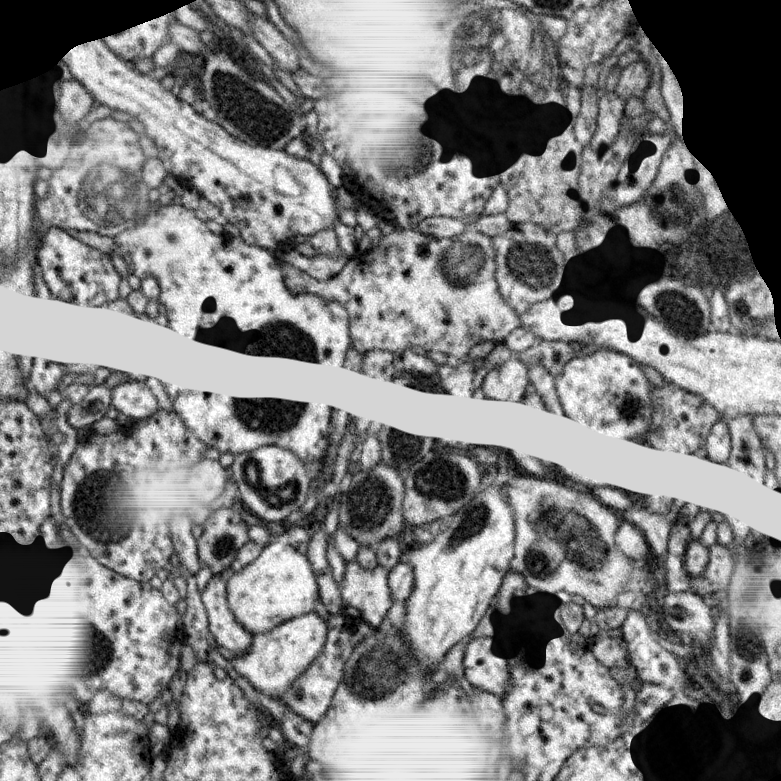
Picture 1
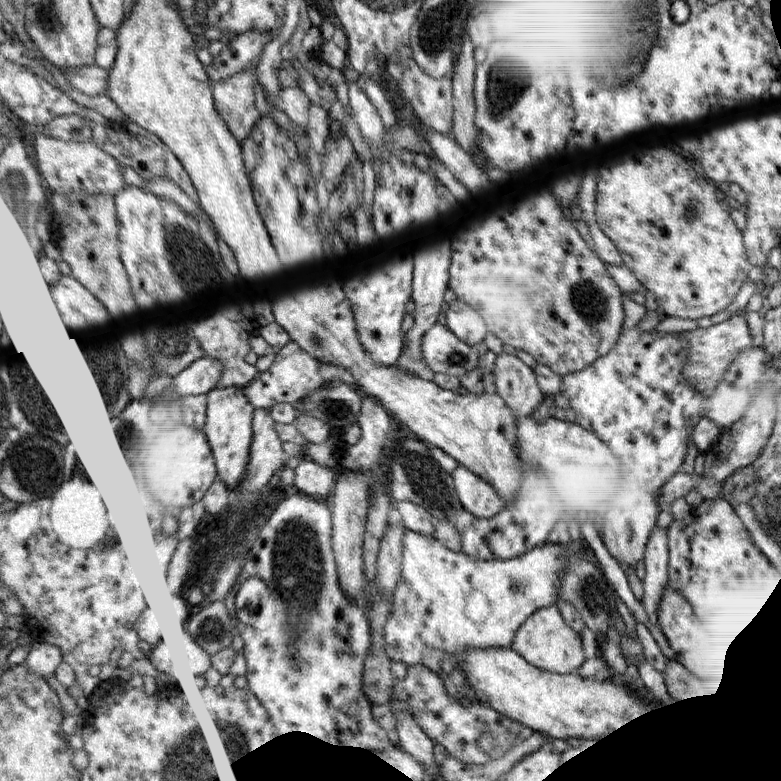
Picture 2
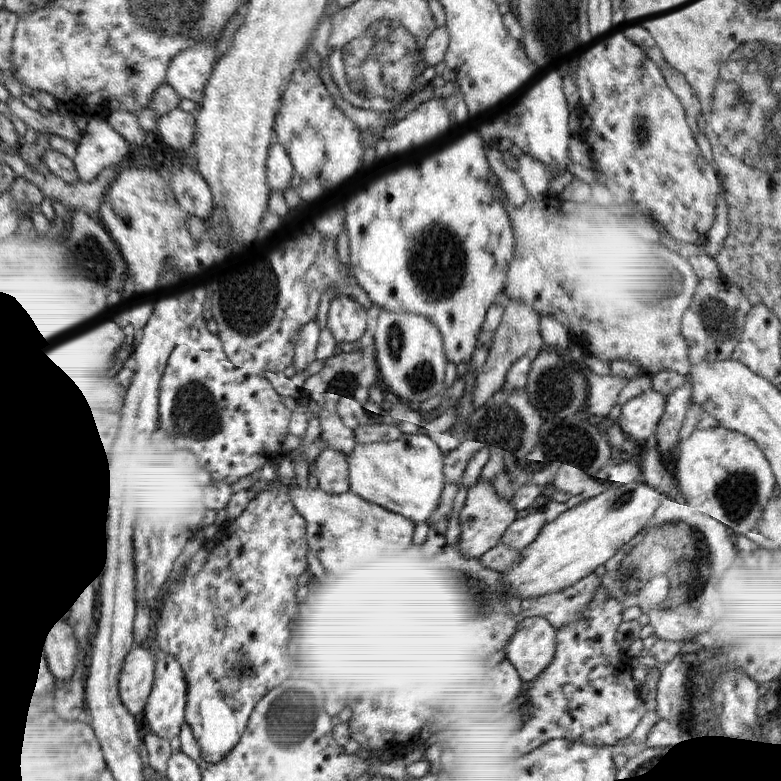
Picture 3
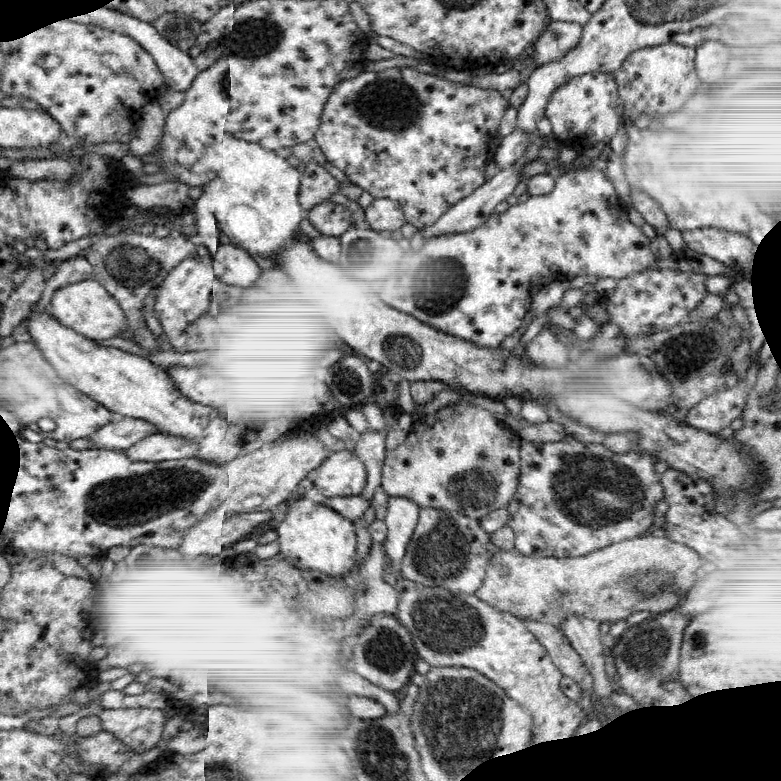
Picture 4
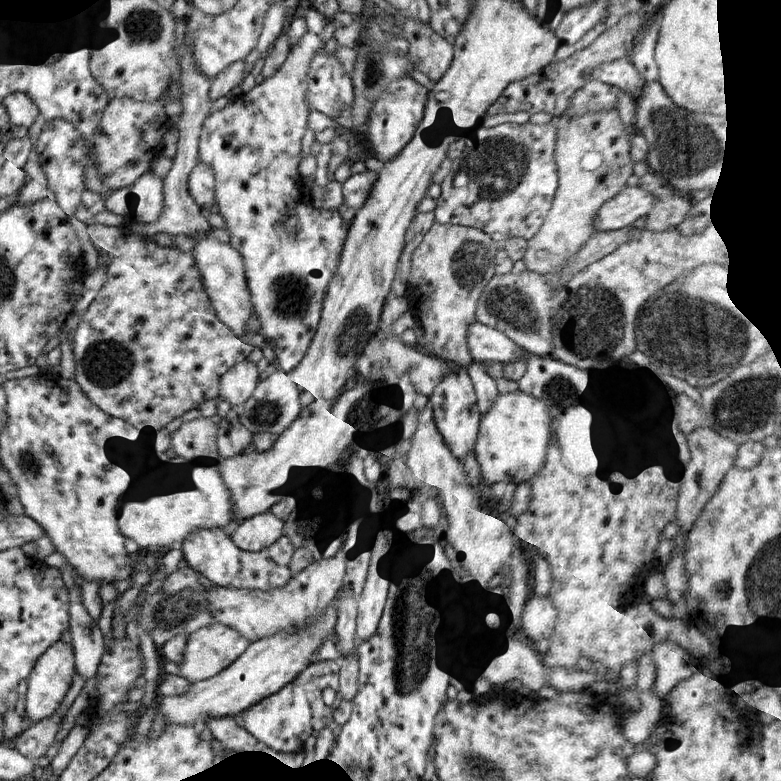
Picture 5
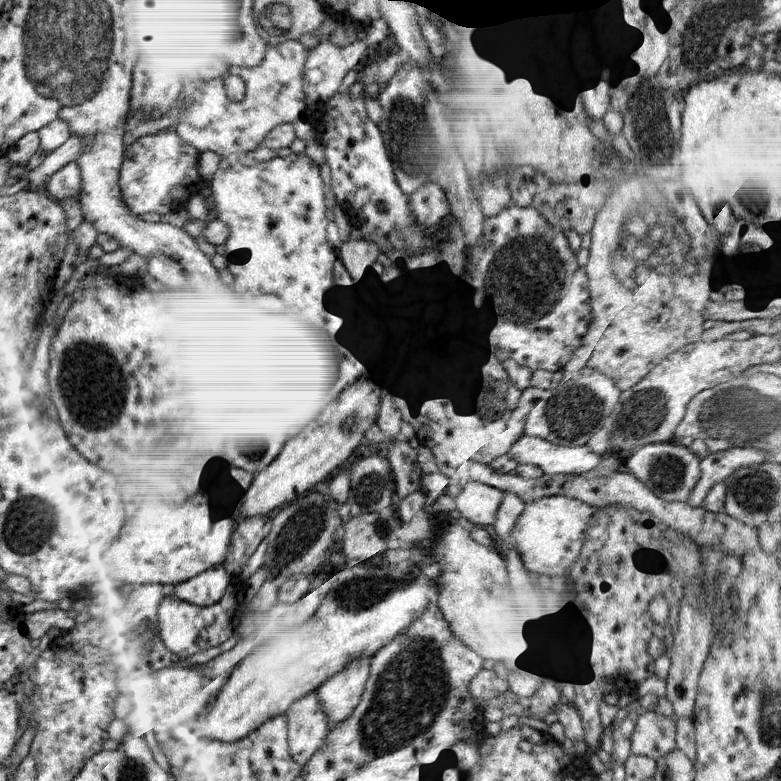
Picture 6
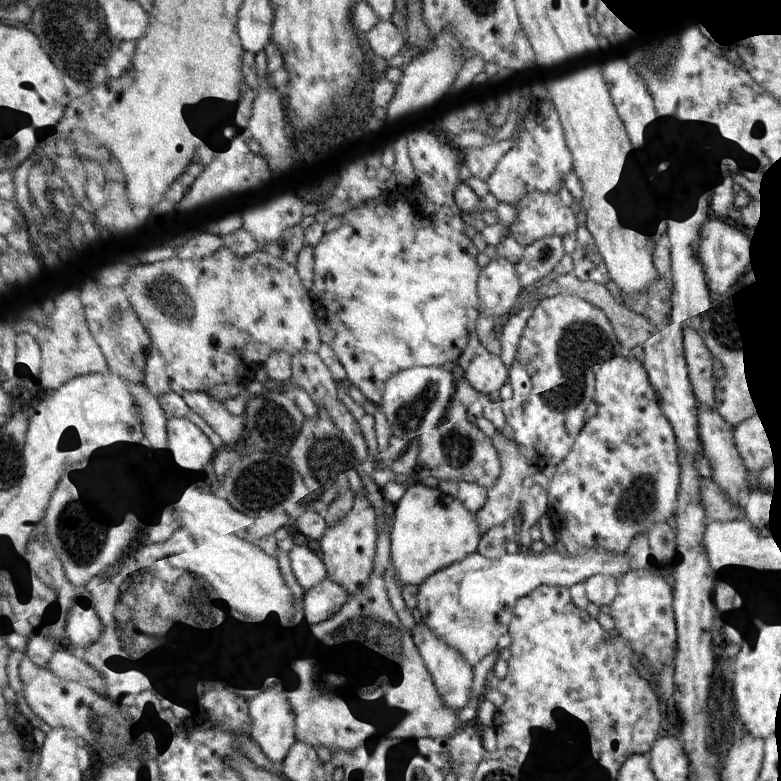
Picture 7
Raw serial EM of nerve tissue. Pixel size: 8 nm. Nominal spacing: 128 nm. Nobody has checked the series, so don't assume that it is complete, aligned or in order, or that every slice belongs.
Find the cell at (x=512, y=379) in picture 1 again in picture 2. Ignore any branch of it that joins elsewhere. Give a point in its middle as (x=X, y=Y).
(x=228, y=415)

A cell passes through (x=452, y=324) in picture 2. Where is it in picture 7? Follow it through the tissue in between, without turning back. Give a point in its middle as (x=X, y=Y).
(x=485, y=373)

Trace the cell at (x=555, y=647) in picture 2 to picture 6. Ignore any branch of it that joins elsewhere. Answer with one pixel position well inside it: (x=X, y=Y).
(x=162, y=702)

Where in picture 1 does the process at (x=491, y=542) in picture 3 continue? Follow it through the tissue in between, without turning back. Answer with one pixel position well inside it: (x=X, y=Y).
(x=366, y=589)

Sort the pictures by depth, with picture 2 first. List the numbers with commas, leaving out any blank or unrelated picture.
2, 5, 4, 6, 1, 3, 7

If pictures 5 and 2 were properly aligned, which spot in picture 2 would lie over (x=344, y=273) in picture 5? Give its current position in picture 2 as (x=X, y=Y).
(x=323, y=296)

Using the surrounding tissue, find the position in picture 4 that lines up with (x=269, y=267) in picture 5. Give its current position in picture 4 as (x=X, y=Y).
(x=462, y=256)

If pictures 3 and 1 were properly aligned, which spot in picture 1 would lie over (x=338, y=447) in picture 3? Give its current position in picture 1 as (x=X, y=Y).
(x=220, y=595)

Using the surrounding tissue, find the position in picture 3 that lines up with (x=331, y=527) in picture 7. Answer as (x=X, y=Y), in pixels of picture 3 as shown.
(x=515, y=489)

